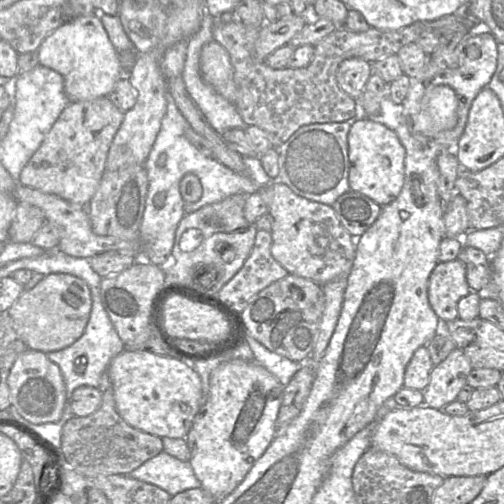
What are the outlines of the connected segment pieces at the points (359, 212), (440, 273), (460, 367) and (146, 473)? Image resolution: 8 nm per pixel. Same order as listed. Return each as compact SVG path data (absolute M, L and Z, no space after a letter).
M352 190L331 205L351 236L361 236L378 218L382 206L364 194Z
M462 260L438 262L429 277L428 301L439 319L457 319L458 301L470 292Z
M453 349L445 360L431 370L429 384L422 391L422 405L441 410L455 401L459 391L467 384L467 377L472 369L463 350Z
M165 451L143 463L128 476L155 485L171 497L188 489L201 488L190 462L181 461Z

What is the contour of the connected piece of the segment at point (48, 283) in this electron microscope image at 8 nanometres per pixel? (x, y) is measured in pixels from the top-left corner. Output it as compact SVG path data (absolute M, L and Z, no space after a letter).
M50 274L31 290L24 291L7 314L26 347L47 354L69 347L83 335L91 307L91 291L84 280L71 274Z

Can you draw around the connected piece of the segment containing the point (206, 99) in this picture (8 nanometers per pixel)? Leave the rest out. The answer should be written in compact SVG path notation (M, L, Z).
M204 12L204 16L202 17L199 30L193 34L187 41L187 51L186 58L184 63L184 69L182 72L182 79L185 83L185 87L196 103L198 108L203 112L203 115L209 121L210 125L221 135L224 134L227 130L233 128L244 129L247 127L245 122L243 121L241 115L238 113L235 104L229 102L222 95L220 95L212 86L207 84L202 78L199 66L200 53L202 47L213 40L213 20L215 23L215 19L209 13Z

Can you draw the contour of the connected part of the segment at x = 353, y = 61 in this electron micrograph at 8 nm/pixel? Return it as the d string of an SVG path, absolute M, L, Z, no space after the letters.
M348 58L343 60L336 73L339 87L353 98L358 98L372 73L372 66L361 58Z

